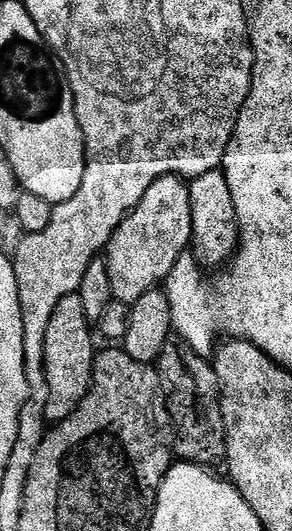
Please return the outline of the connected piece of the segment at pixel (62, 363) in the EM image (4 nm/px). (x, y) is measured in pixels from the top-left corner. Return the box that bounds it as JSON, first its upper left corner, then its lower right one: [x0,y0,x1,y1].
[44,294,97,422]

